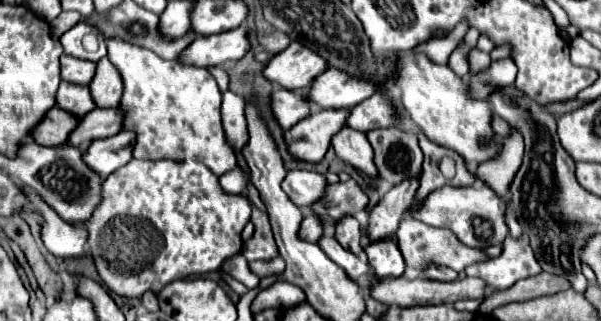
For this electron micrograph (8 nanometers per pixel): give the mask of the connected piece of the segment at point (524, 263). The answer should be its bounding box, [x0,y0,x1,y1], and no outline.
[465,234,541,290]

